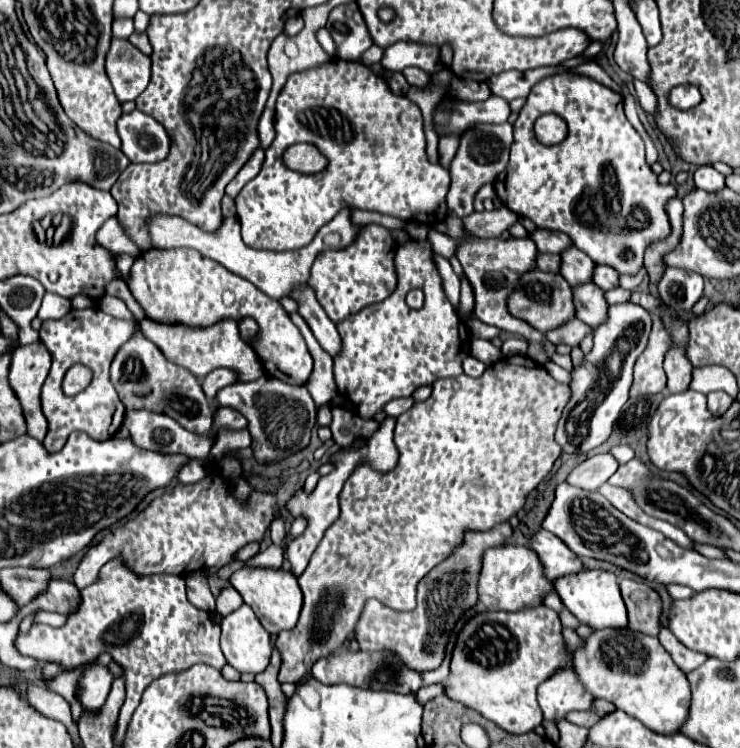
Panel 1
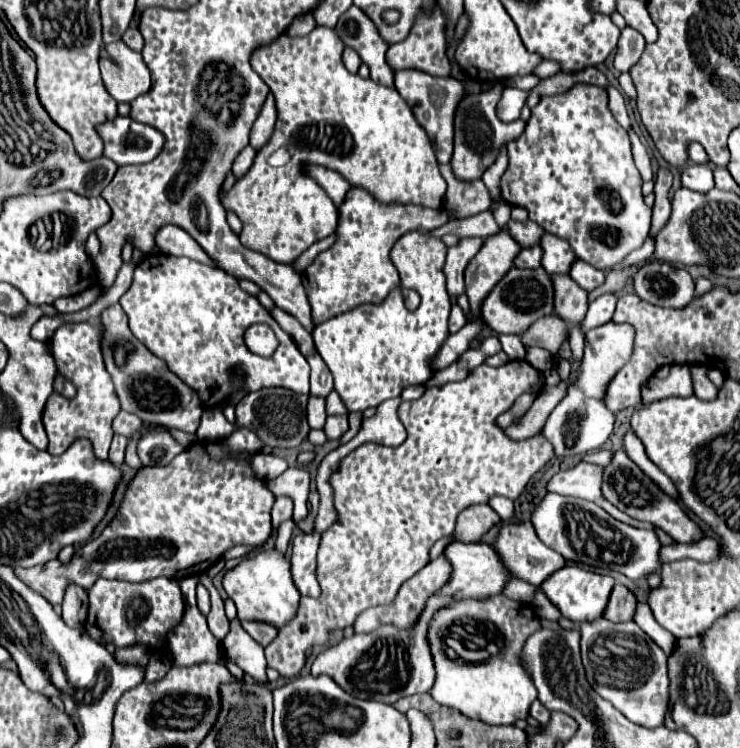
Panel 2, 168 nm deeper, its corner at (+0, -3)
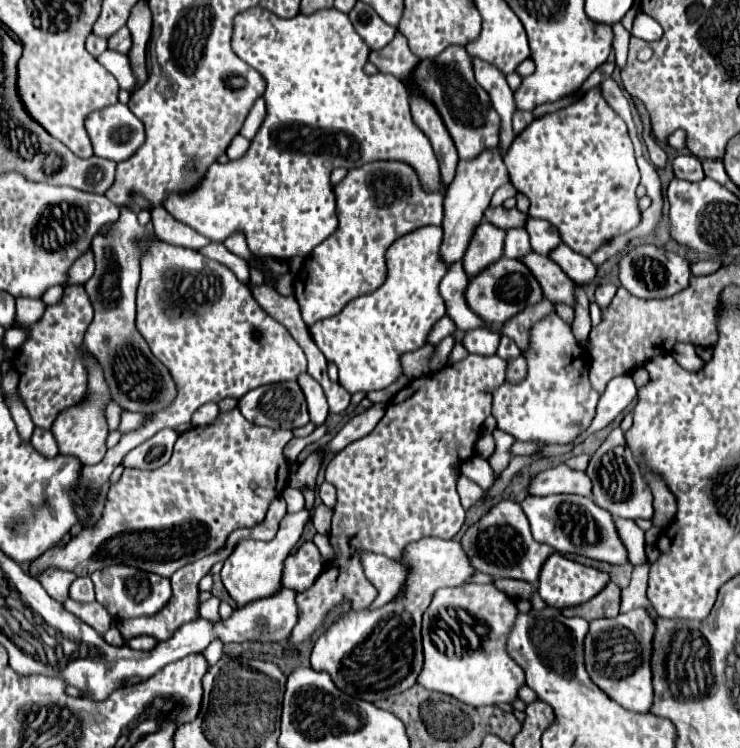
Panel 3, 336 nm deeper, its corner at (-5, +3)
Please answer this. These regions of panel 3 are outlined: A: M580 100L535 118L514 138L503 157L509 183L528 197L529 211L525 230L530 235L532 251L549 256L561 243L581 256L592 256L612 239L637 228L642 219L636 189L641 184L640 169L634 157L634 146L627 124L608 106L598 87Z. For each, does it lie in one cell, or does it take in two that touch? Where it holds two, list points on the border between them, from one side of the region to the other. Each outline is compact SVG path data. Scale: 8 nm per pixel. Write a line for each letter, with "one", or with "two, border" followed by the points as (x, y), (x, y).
A: two, border (529, 217), (548, 221), (556, 229), (561, 242)

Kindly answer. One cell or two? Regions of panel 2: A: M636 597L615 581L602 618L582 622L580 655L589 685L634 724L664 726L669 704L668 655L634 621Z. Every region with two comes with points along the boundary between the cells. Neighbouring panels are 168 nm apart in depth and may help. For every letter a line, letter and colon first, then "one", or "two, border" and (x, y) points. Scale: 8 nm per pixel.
A: two, border (602, 617), (616, 622), (633, 619)

